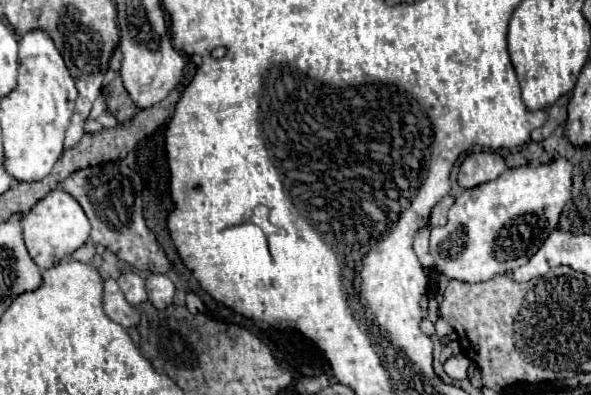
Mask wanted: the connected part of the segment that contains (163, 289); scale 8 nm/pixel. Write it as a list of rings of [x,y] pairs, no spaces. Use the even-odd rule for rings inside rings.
[[[149,275],[147,277],[147,293],[149,301],[155,305],[155,309],[163,311],[173,303],[175,297],[175,285],[167,275]]]

